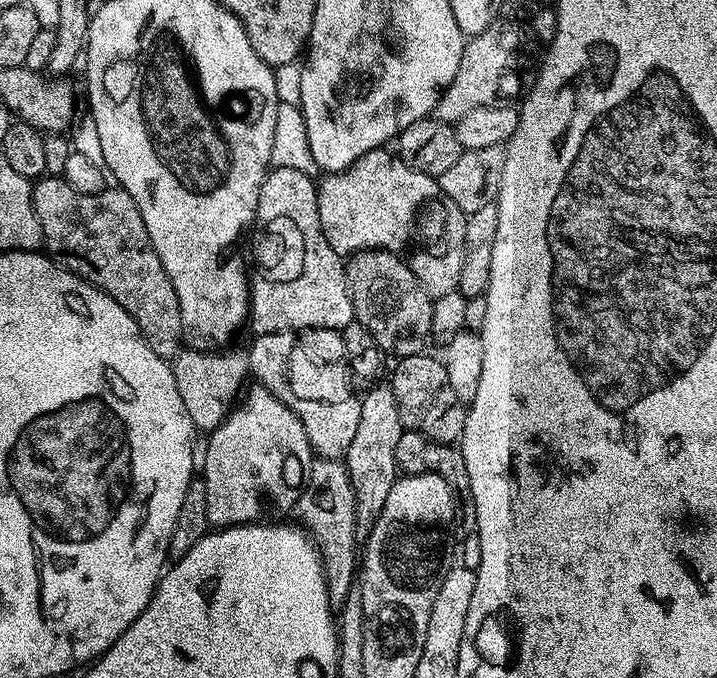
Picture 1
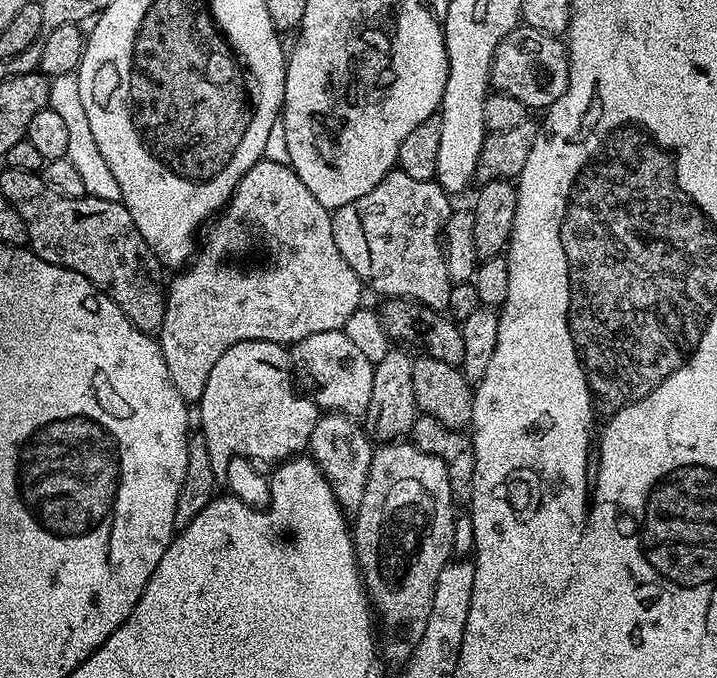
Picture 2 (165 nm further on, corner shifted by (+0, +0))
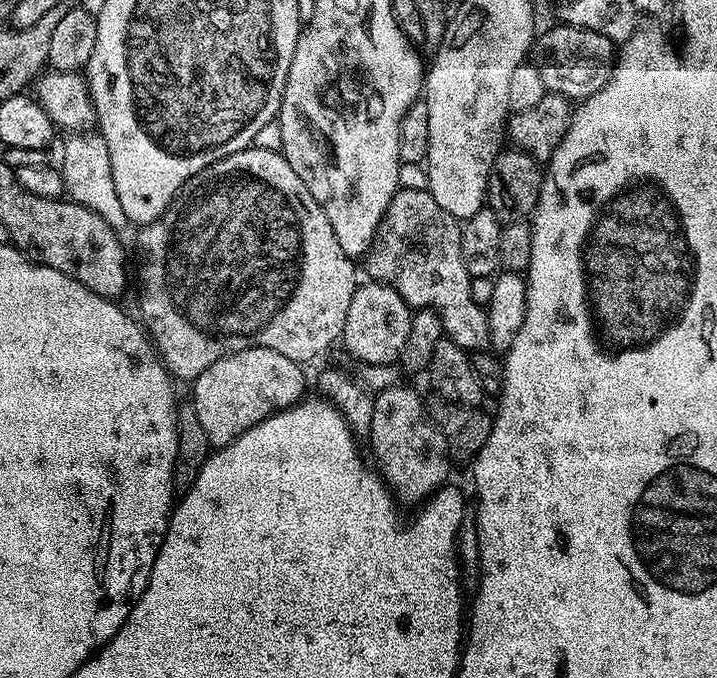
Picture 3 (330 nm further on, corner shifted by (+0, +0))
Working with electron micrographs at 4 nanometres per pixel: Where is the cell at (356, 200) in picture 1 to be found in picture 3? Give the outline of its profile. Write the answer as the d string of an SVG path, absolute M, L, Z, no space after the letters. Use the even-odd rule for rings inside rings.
M401 187L390 198L372 246L366 253L368 272L377 284L388 284L408 303L409 308L419 310L433 308L440 316L444 327L444 336L456 343L459 348L471 354L489 347L488 314L485 305L474 302L474 294L470 294L473 276L466 270L466 262L462 262L462 242L460 241L461 221L442 210L435 202L427 187Z

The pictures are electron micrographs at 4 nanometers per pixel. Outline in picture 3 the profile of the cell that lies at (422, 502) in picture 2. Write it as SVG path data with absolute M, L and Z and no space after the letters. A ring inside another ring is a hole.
M401 382L375 393L370 441L372 456L376 459L375 467L384 477L388 491L394 494L397 501L405 500L416 506L439 488L445 487L450 453L442 430L438 430L438 426L428 417L425 397L420 397L406 384Z

